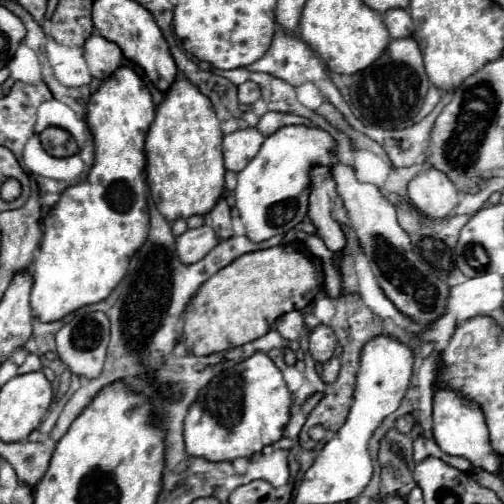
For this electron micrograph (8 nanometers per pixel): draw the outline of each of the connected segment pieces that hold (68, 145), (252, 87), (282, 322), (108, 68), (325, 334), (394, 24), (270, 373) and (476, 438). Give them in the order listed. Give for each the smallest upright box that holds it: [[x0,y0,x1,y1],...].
[[39,127,79,157],[239,81,261,105],[275,311,303,341],[83,35,123,81],[309,325,335,361],[383,9,415,39],[185,351,291,461],[433,387,503,473]]

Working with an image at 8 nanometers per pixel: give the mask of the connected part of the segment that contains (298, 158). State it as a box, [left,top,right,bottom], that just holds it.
[235,125,337,241]

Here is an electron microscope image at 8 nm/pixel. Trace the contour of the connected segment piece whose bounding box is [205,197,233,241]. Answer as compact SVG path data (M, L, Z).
M221 197L215 207L205 215L205 223L211 225L217 233L217 237L223 241L223 239L229 239L233 235L231 231L231 211L229 211L229 205L227 201Z

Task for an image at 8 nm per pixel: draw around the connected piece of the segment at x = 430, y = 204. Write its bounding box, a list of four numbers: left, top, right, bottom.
[407,167,461,219]

